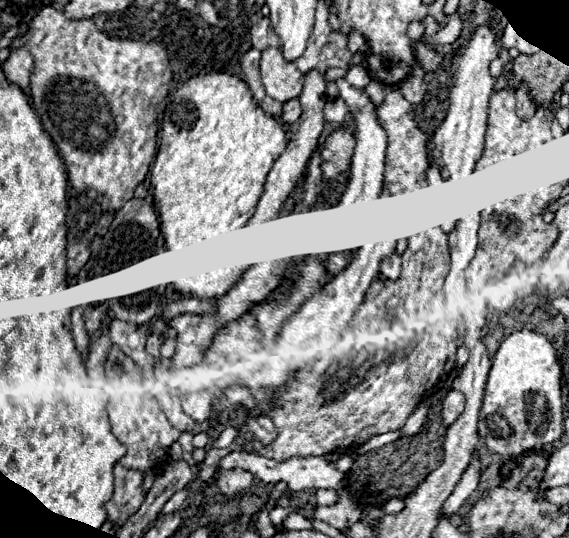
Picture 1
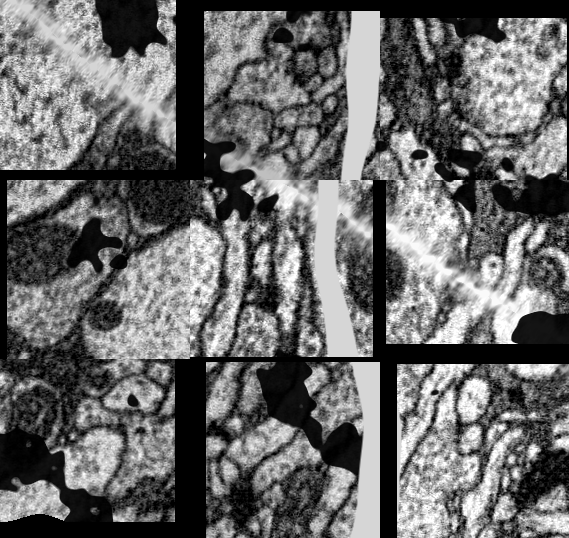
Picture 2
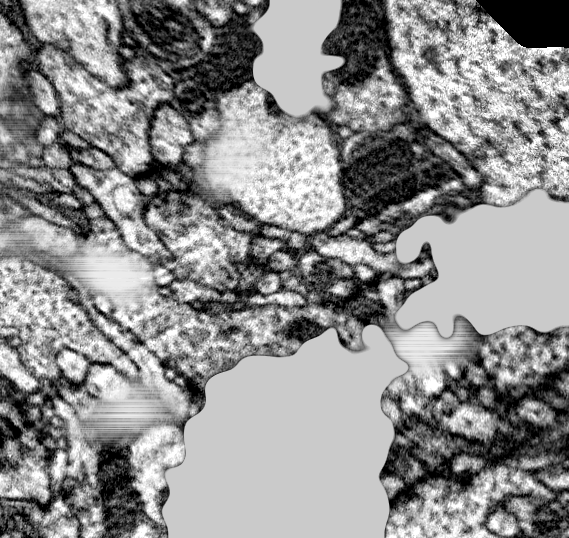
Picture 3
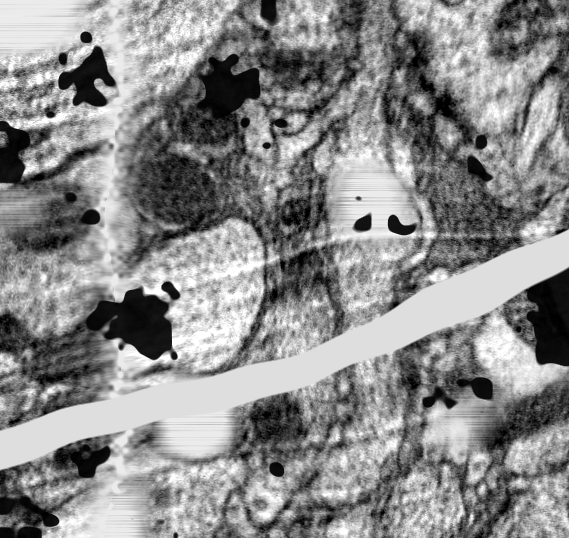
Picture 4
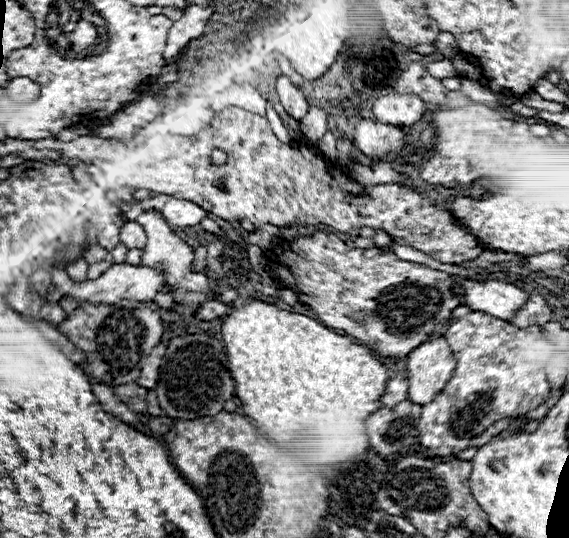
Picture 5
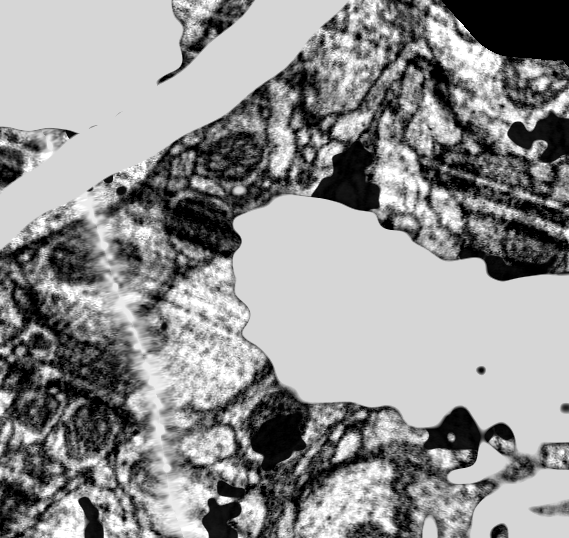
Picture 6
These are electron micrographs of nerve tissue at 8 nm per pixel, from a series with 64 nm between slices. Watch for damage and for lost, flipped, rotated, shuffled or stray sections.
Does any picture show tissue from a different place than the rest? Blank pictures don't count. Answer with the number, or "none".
none

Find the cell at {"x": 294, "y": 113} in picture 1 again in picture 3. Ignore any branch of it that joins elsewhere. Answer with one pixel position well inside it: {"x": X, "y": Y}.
{"x": 193, "y": 156}

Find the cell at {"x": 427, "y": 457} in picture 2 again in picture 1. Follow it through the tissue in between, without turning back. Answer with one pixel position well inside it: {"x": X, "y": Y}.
{"x": 511, "y": 226}

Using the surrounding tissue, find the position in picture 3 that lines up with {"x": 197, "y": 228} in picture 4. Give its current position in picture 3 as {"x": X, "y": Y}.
{"x": 341, "y": 173}

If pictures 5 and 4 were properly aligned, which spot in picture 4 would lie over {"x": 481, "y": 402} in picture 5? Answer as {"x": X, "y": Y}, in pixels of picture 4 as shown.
{"x": 157, "y": 495}

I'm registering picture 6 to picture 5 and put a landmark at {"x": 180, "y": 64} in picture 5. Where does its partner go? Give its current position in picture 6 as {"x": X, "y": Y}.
{"x": 501, "y": 164}

